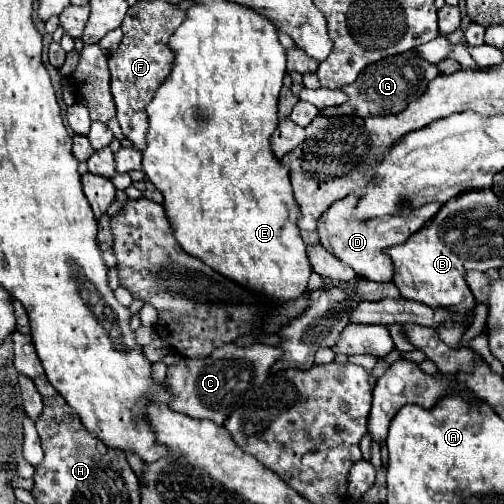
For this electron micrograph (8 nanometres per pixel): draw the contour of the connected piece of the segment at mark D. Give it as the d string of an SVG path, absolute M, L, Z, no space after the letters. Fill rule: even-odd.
M355 196L337 200L317 220L319 244L327 252L331 252L335 258L349 264L359 276L363 276L365 280L373 280L373 282L389 282L393 278L393 264L391 264L389 254L387 254L387 248L393 244L405 242L413 232L417 232L421 228L421 222L425 222L425 218L435 216L437 210L441 208L441 204L433 202L433 204L425 204L425 206L417 208L417 210L405 210L405 214L401 214L401 216L373 218L369 222L357 222L357 218L353 218L355 204L357 204Z

